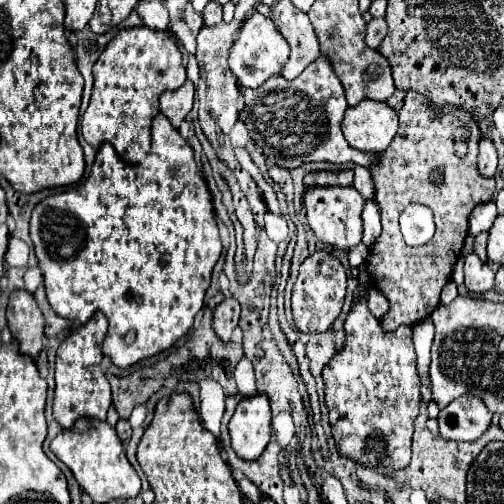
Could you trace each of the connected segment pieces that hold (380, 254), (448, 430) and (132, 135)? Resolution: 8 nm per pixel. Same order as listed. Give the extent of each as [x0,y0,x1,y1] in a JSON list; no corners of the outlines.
[[366,92,496,332],[438,396,492,442],[80,26,186,163]]

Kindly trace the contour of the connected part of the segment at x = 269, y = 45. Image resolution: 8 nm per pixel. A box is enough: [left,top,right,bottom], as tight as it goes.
[230,12,288,88]

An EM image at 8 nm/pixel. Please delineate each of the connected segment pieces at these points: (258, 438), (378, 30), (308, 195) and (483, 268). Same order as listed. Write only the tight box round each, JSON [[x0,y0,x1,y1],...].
[[228,394,270,460],[366,20,388,50],[304,186,364,250],[464,254,494,294]]

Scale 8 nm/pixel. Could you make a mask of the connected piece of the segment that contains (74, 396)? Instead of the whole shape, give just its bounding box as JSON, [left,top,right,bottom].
[52,312,112,428]

